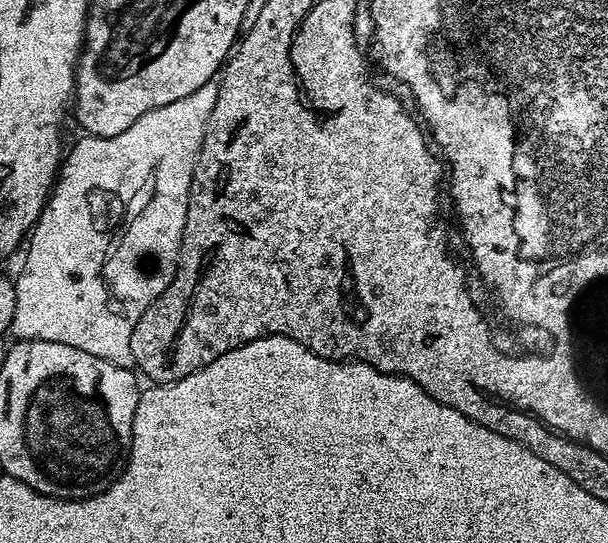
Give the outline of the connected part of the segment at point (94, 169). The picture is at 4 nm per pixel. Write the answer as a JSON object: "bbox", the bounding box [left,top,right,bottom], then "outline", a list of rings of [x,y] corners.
{"bbox":[10,78,220,368],"outline":[[[214,78],[214,79],[213,79],[213,80],[211,80],[211,81],[210,81],[210,82],[206,82],[206,86],[198,86],[198,90],[194,90],[194,94],[186,94],[186,98],[178,98],[178,102],[170,102],[170,103],[169,103],[169,104],[168,104],[168,105],[166,105],[166,106],[158,106],[158,110],[150,110],[150,111],[149,111],[149,112],[147,112],[147,113],[146,113],[146,114],[142,114],[142,118],[138,118],[138,122],[134,122],[134,123],[132,123],[132,124],[131,124],[131,125],[130,125],[130,127],[129,127],[129,128],[128,128],[128,129],[126,129],[126,130],[122,130],[122,134],[118,134],[118,135],[117,135],[117,136],[89,136],[89,135],[87,135],[87,134],[84,134],[84,135],[81,135],[81,137],[82,137],[82,138],[81,138],[81,140],[80,140],[80,141],[78,141],[78,142],[77,142],[77,144],[76,144],[76,145],[74,145],[74,146],[73,146],[73,148],[72,148],[72,149],[70,149],[70,150],[69,150],[69,152],[68,152],[68,149],[67,149],[67,152],[66,152],[66,155],[65,155],[65,156],[64,156],[64,157],[63,157],[63,160],[62,160],[62,163],[61,163],[61,165],[60,165],[60,167],[59,167],[59,169],[58,169],[58,179],[57,179],[57,181],[56,181],[56,183],[55,183],[55,185],[54,185],[54,187],[53,187],[53,190],[52,190],[52,195],[51,195],[51,197],[50,197],[50,199],[49,199],[49,201],[48,201],[48,203],[47,203],[47,205],[46,205],[46,207],[45,207],[45,210],[44,210],[44,213],[42,213],[42,214],[41,214],[41,216],[40,216],[40,217],[38,217],[38,218],[37,218],[37,219],[36,219],[36,225],[35,225],[35,226],[34,226],[34,227],[32,227],[32,230],[31,230],[31,233],[30,233],[30,239],[29,239],[29,240],[28,240],[28,241],[27,241],[27,244],[26,244],[26,249],[27,249],[27,248],[28,248],[28,253],[26,253],[26,254],[25,254],[25,256],[24,256],[24,265],[22,265],[22,266],[21,266],[21,268],[20,268],[20,276],[19,276],[19,275],[17,275],[17,276],[16,276],[16,277],[15,277],[15,281],[16,281],[16,313],[15,313],[15,314],[14,314],[14,322],[13,322],[13,323],[12,323],[12,327],[11,327],[11,329],[10,329],[10,332],[11,332],[11,335],[12,335],[12,336],[13,336],[13,337],[15,337],[15,339],[16,339],[16,340],[45,340],[45,341],[46,341],[46,342],[62,342],[62,346],[78,346],[78,350],[86,350],[86,354],[94,354],[94,358],[102,358],[102,359],[103,359],[103,360],[105,360],[105,361],[106,361],[106,362],[114,362],[114,366],[122,366],[122,367],[123,367],[123,368],[132,368],[132,367],[133,367],[133,365],[134,365],[134,354],[133,354],[133,353],[132,353],[132,351],[131,351],[131,350],[130,350],[130,334],[134,334],[134,326],[138,326],[138,318],[142,318],[142,316],[143,316],[143,315],[145,315],[145,314],[146,314],[146,310],[147,310],[147,309],[148,309],[148,308],[150,308],[150,307],[151,307],[151,306],[152,306],[152,303],[154,303],[154,301],[155,301],[155,300],[156,300],[156,299],[158,299],[158,298],[159,298],[159,297],[160,297],[160,296],[161,296],[161,295],[162,295],[162,294],[163,294],[163,292],[165,292],[165,290],[167,290],[167,288],[168,288],[168,287],[169,287],[169,286],[170,286],[170,282],[171,282],[171,281],[172,281],[172,279],[174,279],[174,277],[175,277],[175,276],[176,276],[176,268],[177,268],[177,267],[178,267],[178,266],[179,266],[179,264],[180,264],[180,263],[181,263],[181,262],[180,262],[180,243],[181,243],[181,242],[182,242],[182,238],[183,238],[183,237],[184,237],[184,227],[185,227],[185,226],[186,226],[186,214],[187,214],[187,213],[188,213],[188,199],[189,199],[189,198],[190,198],[190,190],[191,190],[191,189],[192,189],[192,179],[193,179],[193,178],[194,178],[194,174],[195,174],[195,173],[196,173],[196,157],[197,157],[197,156],[199,156],[199,154],[200,154],[200,147],[201,147],[201,146],[202,146],[202,142],[203,142],[203,141],[204,141],[204,128],[205,128],[205,127],[206,127],[206,125],[208,125],[208,119],[209,119],[209,118],[210,118],[210,114],[211,114],[211,113],[212,113],[212,111],[213,111],[213,110],[214,110],[214,102],[218,102],[218,90],[219,90],[219,89],[220,89],[220,81],[219,81],[219,79],[216,79],[216,78]]]}

